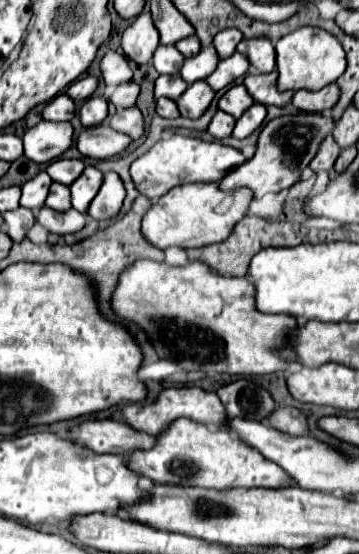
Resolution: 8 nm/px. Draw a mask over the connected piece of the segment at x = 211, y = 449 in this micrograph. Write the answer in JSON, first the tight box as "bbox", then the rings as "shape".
{"bbox":[128,418,290,488],"shape":[[[178,418],[170,428],[158,436],[152,450],[136,450],[128,466],[150,478],[154,484],[176,484],[176,486],[198,486],[198,488],[288,488],[290,476],[274,462],[266,460],[256,448],[242,442],[228,430],[210,430],[206,424],[190,418]]]}

